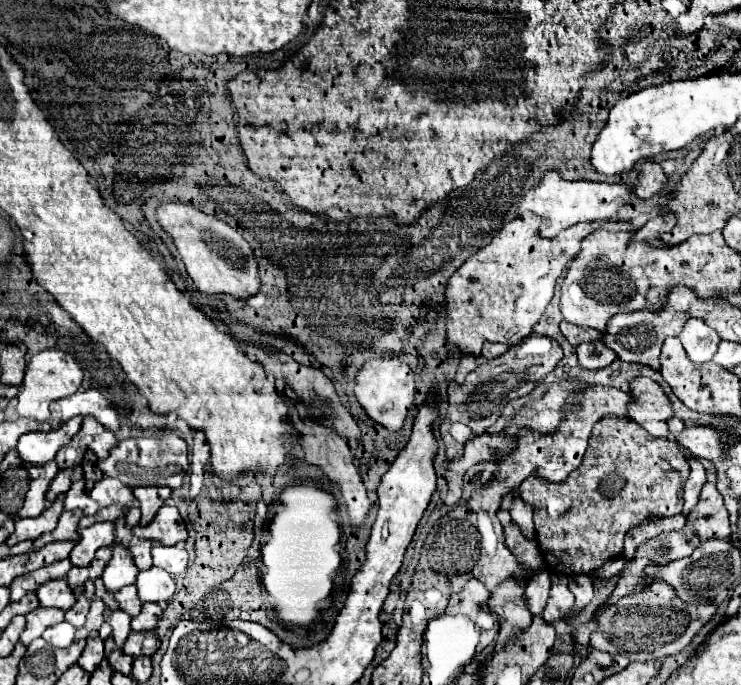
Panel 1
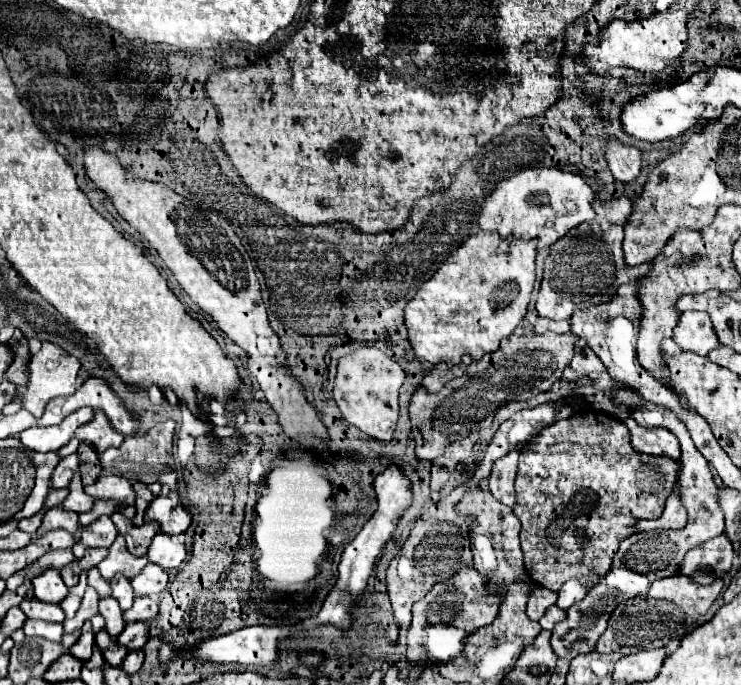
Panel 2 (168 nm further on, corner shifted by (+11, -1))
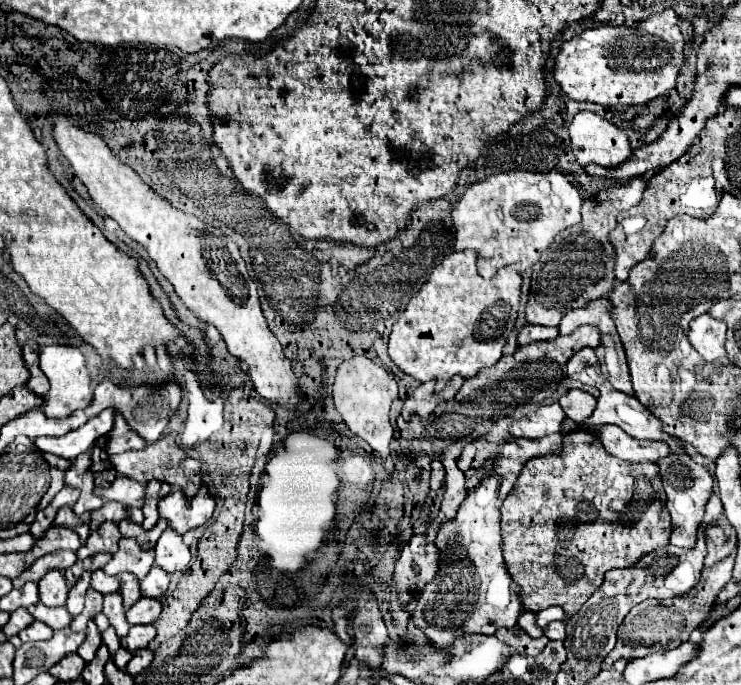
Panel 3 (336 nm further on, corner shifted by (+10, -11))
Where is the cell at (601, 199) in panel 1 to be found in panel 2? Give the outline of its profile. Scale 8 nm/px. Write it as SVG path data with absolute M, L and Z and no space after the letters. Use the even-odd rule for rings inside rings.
M529 167L499 181L493 187L493 191L481 201L477 223L483 231L499 233L501 239L507 239L509 235L523 241L537 239L539 247L549 247L571 227L577 227L583 221L593 221L593 197L595 193L579 175L561 171L557 167L545 171L533 171Z

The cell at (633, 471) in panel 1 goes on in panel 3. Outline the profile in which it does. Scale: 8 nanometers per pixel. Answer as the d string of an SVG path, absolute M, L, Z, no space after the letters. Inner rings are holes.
M576 429L570 435L564 435L562 451L558 455L550 453L530 459L500 511L504 561L512 579L522 587L522 605L534 613L560 605L566 615L572 617L602 585L608 569L634 565L640 555L668 545L670 537L670 515L666 511L658 465L626 463L626 469L622 469L618 459L606 455L606 449L598 443L598 435L586 429ZM648 507L650 513L646 513ZM632 511L638 511L640 515L632 517Z

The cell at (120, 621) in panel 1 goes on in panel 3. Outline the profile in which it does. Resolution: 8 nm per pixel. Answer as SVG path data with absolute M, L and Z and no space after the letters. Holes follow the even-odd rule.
M110 593L104 597L104 615L108 617L110 625L116 629L118 637L124 637L130 629L126 617L124 617L124 607L122 607L122 597L120 593Z

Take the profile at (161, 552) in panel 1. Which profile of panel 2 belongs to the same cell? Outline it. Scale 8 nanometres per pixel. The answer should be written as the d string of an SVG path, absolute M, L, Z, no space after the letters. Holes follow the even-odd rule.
M157 533L147 551L149 561L161 565L165 571L177 569L183 563L185 555L185 545L175 545L175 539L167 533Z

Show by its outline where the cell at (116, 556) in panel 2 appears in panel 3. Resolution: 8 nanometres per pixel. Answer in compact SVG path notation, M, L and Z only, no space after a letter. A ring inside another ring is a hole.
M120 539L120 549L112 555L110 563L104 567L106 575L120 575L124 571L134 573L138 579L142 579L154 563L154 553L152 551L142 551L136 539Z

